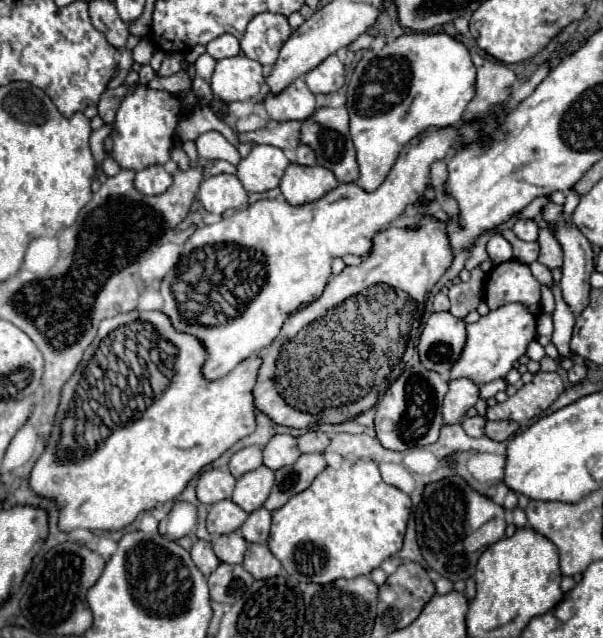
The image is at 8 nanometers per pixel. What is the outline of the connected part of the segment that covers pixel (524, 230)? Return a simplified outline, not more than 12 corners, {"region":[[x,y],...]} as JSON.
{"region":[[518,219],[514,233],[522,241],[538,239],[534,221]]}

